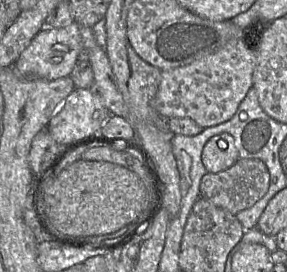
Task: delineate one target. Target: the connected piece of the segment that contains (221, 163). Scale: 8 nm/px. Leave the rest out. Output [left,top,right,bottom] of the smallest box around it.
[201,133,239,173]

